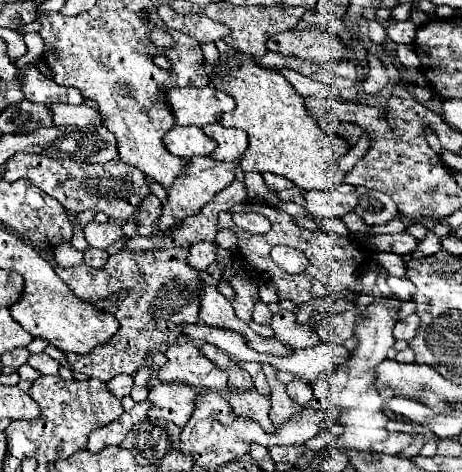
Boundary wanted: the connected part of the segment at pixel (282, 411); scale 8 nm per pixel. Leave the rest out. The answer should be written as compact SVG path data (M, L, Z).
M263 365L263 373L269 381L271 387L271 411L269 417L273 421L275 427L281 427L283 423L287 423L287 419L291 419L291 415L297 415L299 411L303 411L303 407L299 403L295 403L287 393L285 393L285 385L275 377L275 369L271 365Z

